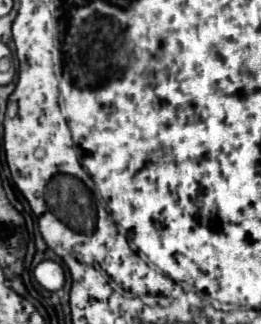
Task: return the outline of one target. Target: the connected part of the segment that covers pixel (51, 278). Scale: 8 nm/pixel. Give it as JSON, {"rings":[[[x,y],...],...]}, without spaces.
{"rings":[[[42,261],[34,269],[34,277],[48,291],[58,291],[64,285],[64,269],[56,261]]]}

